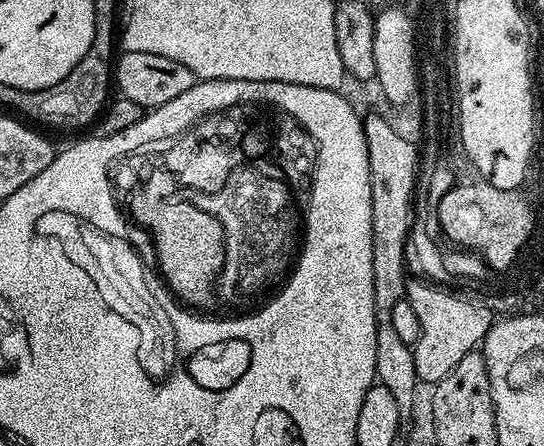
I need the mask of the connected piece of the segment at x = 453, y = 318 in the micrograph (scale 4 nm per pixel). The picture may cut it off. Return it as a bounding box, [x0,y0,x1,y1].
[405,278,493,385]

